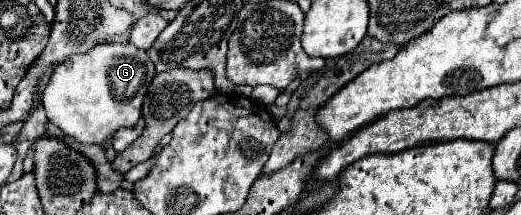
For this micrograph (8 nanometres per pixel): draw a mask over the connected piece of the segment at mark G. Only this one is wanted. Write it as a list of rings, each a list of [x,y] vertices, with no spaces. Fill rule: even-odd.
[[[104,42],[90,54],[76,54],[58,66],[42,90],[42,106],[48,120],[66,136],[80,144],[98,144],[112,160],[116,150],[110,146],[120,128],[132,128],[142,116],[142,100],[154,78],[154,64],[144,50],[132,44]]]

